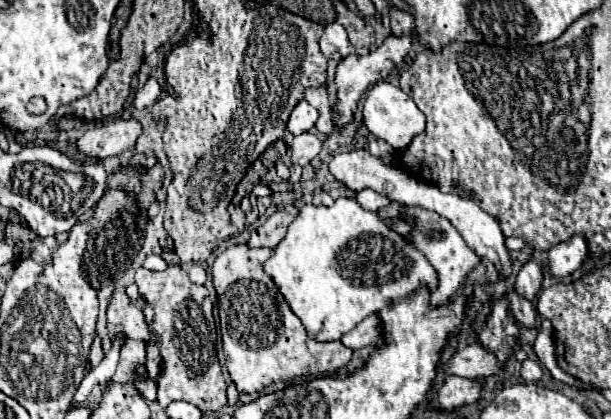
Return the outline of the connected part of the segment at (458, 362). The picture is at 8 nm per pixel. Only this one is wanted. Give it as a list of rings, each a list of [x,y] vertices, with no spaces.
[[[473,342],[473,344],[467,344],[463,350],[455,352],[453,358],[447,362],[447,368],[449,368],[449,374],[475,380],[475,378],[499,374],[503,370],[503,364],[497,360],[493,352]]]

